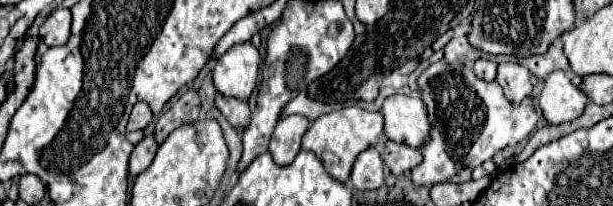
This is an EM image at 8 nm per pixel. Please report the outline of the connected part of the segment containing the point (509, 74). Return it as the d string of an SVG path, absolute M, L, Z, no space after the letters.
M505 62L499 64L499 74L497 82L503 88L503 94L509 102L519 104L525 98L529 98L533 86L531 86L531 74L525 66L515 64L515 62Z

